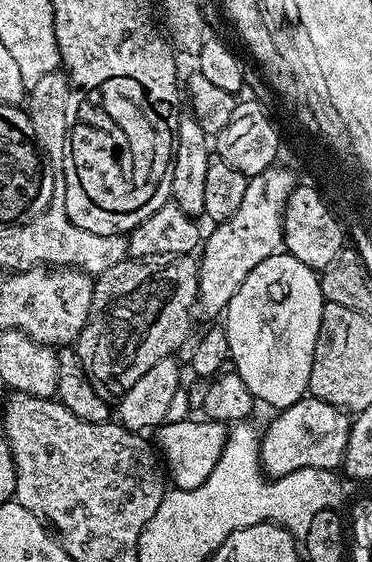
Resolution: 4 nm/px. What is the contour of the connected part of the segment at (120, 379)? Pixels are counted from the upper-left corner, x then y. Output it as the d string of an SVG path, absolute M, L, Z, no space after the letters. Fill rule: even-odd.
M194 254L189 256L149 256L146 260L127 258L116 262L116 266L108 266L102 272L97 273L92 290L92 306L88 310L84 330L80 330L78 335L76 351L78 361L84 366L84 374L88 374L88 382L92 382L92 390L96 390L96 394L100 394L100 398L104 398L108 402L117 401L128 390L132 390L132 385L146 371L152 370L152 366L156 366L156 362L160 362L166 356L174 356L177 353L177 348L189 338L190 319L196 316L196 305L198 303L198 262L199 257Z

